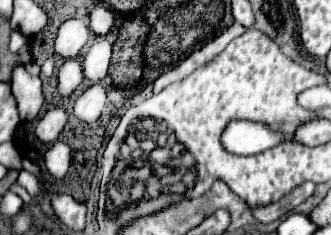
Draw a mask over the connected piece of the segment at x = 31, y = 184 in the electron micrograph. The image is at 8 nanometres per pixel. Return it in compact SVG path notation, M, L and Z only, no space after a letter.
M21 171L19 177L17 177L17 183L19 183L21 187L25 187L25 189L29 191L29 195L33 195L33 197L41 195L41 189L39 189L39 185L37 185L37 177L31 175L29 171Z

